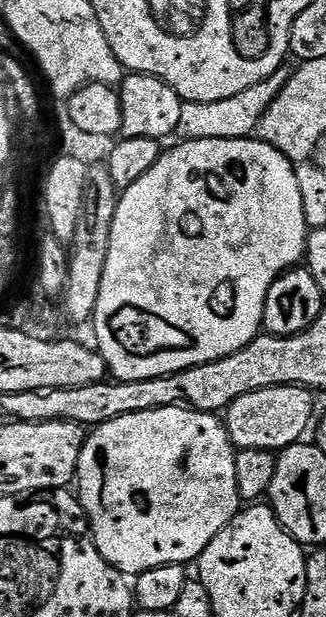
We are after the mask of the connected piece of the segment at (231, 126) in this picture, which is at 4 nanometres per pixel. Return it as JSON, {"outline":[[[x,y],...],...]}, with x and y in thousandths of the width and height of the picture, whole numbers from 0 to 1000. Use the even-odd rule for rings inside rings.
{"outline":[[[865,113],[825,123],[807,133],[745,146],[745,152],[721,152],[709,159],[684,159],[684,165],[571,165],[561,186],[549,190],[549,214],[567,227],[748,227],[773,222],[798,209],[813,182],[887,130],[890,118]]]}

